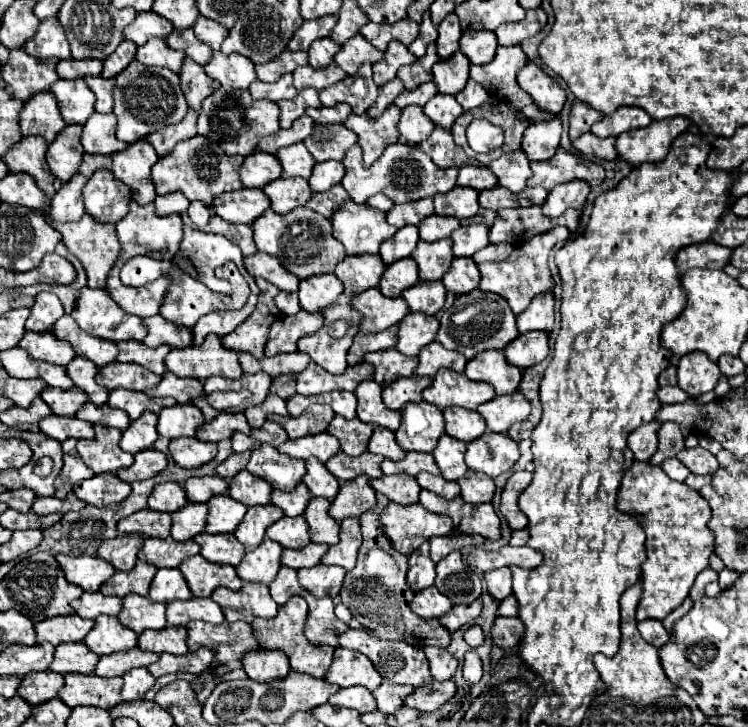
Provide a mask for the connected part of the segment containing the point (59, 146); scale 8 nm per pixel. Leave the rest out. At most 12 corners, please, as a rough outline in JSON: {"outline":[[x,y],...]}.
{"outline":[[66,125],[46,151],[50,171],[68,183],[82,165],[80,125]]}

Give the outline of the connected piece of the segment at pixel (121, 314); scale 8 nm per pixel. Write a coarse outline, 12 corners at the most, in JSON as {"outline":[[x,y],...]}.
{"outline":[[80,289],[72,317],[114,343],[142,341],[144,321],[104,289]]}

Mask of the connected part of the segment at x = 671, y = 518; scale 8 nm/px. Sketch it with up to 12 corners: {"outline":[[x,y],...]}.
{"outline":[[652,463],[622,479],[644,517],[636,619],[664,619],[710,565],[710,507]]}

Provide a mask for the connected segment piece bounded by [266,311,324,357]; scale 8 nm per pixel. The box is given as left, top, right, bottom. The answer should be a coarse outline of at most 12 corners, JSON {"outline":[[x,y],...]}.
{"outline":[[300,311],[272,323],[266,355],[294,353],[316,333],[324,315]]}

